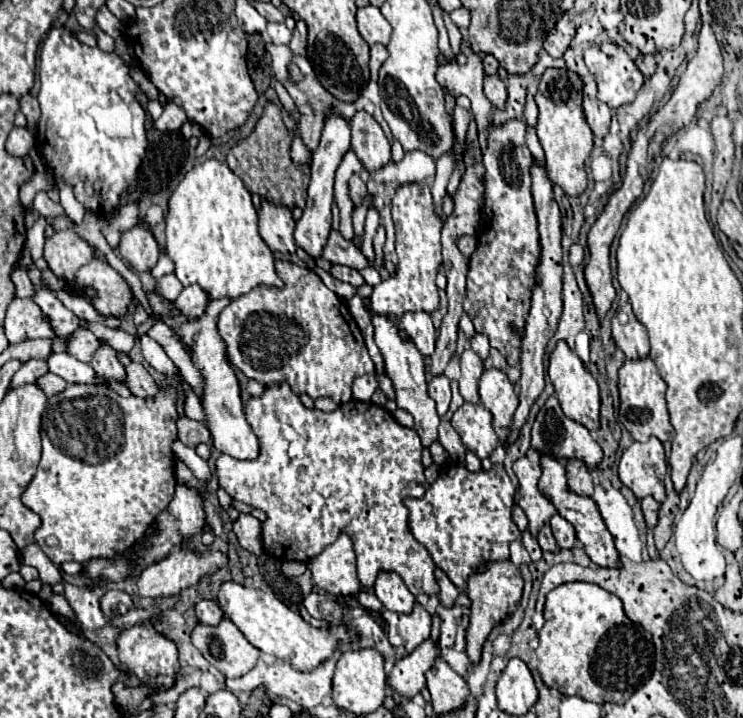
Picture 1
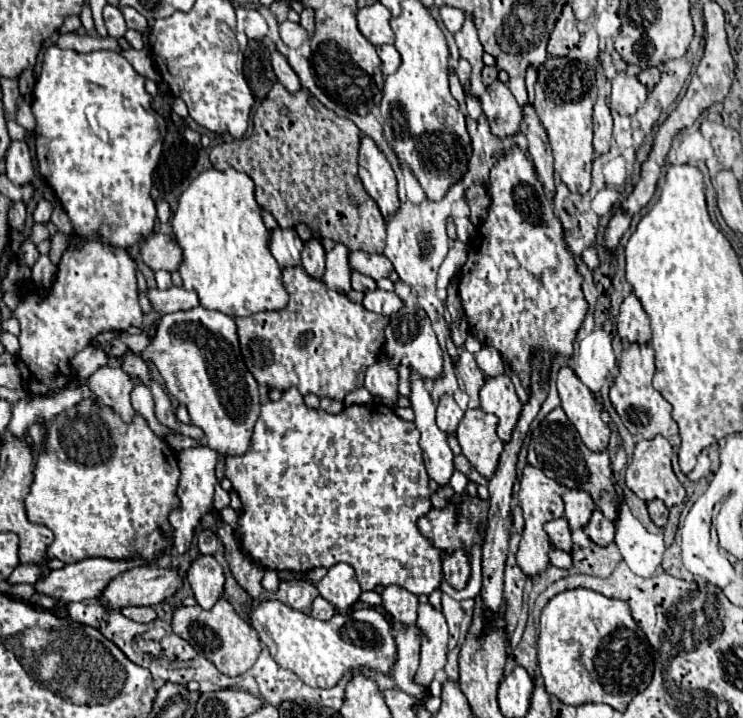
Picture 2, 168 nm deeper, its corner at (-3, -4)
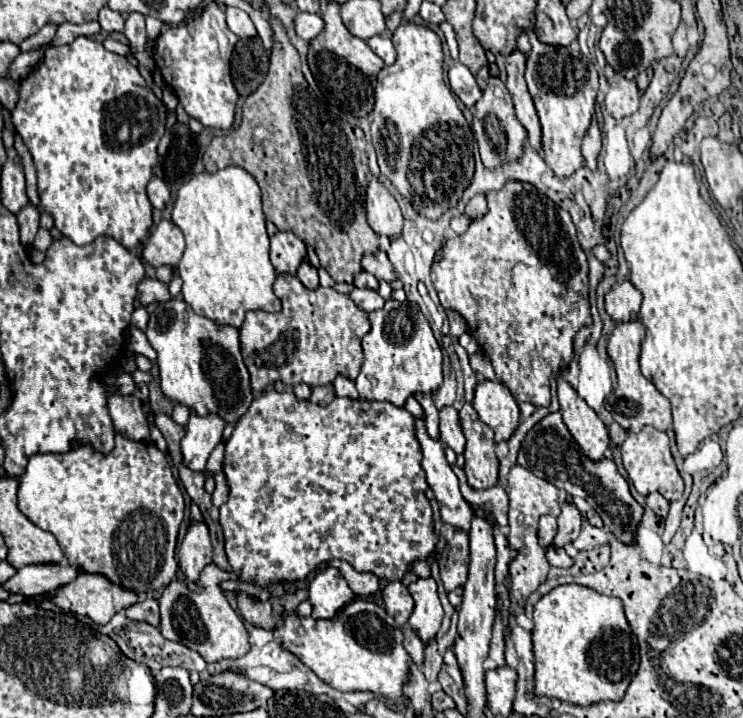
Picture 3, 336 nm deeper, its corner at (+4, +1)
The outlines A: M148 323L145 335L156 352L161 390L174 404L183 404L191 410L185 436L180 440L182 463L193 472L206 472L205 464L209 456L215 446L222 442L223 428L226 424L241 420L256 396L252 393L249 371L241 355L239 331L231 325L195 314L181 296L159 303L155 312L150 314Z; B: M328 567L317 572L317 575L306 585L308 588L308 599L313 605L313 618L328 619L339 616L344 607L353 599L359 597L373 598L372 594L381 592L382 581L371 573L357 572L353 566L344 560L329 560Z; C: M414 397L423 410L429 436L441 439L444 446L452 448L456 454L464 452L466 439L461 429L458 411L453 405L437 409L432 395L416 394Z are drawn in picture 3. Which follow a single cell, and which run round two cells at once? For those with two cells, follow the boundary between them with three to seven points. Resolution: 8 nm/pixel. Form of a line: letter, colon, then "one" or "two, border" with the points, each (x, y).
A: two, border (191, 410), (200, 416), (206, 416), (211, 412), (214, 415), (218, 415), (225, 424)
B: two, border (328, 566), (333, 566), (341, 574), (348, 587), (357, 597)
C: two, border (438, 409), (438, 432), (440, 438)

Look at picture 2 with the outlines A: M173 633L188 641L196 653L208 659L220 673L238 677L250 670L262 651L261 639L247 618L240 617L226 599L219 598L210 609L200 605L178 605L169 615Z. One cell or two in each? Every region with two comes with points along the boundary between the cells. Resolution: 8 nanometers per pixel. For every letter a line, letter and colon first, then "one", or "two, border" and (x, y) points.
A: one

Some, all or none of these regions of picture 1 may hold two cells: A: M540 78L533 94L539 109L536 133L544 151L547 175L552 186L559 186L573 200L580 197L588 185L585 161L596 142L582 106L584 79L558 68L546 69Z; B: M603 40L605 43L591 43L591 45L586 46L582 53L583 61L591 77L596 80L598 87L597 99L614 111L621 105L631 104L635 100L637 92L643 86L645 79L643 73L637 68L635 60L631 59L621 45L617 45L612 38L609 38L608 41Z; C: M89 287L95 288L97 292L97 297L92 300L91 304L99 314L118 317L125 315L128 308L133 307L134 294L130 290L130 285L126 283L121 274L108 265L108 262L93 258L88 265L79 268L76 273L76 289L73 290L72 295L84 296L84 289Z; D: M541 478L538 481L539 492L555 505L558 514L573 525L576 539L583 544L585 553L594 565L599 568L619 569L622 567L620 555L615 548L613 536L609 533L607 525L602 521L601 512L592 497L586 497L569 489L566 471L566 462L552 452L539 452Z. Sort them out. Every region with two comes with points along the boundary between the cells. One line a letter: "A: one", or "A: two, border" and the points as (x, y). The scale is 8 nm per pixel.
A: one
B: one
C: one
D: one

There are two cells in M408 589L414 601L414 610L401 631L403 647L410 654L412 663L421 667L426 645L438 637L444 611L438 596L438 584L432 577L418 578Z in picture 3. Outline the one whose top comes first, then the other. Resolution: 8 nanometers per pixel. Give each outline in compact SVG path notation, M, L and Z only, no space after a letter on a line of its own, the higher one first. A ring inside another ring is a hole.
M432 577L418 578L408 586L414 601L414 610L407 625L423 644L429 645L430 640L438 637L444 611L438 596L438 584Z
M408 626L402 628L403 633L403 647L405 651L410 654L412 663L415 663L417 666L421 667L424 663L424 649L425 645L421 642L421 638L411 630Z

